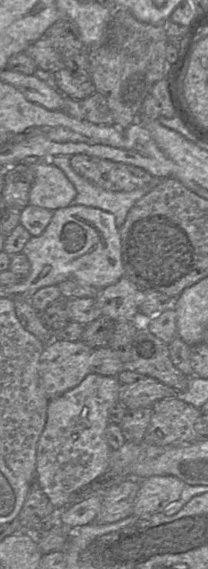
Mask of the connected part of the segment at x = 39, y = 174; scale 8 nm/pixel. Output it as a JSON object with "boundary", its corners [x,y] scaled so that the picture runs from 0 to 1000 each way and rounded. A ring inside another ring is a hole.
{"boundary":[[[221,279],[96,285],[135,286],[159,301],[139,360],[264,371],[351,359],[370,336],[288,295]]]}

